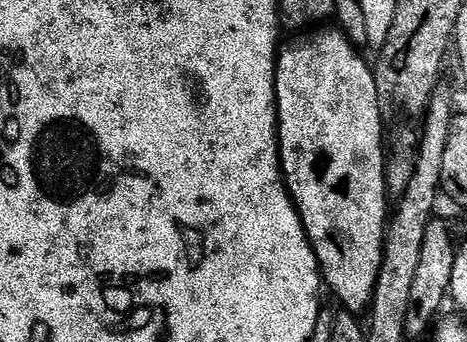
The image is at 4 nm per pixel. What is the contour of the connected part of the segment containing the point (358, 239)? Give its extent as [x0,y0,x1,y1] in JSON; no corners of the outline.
[275,28,389,316]

